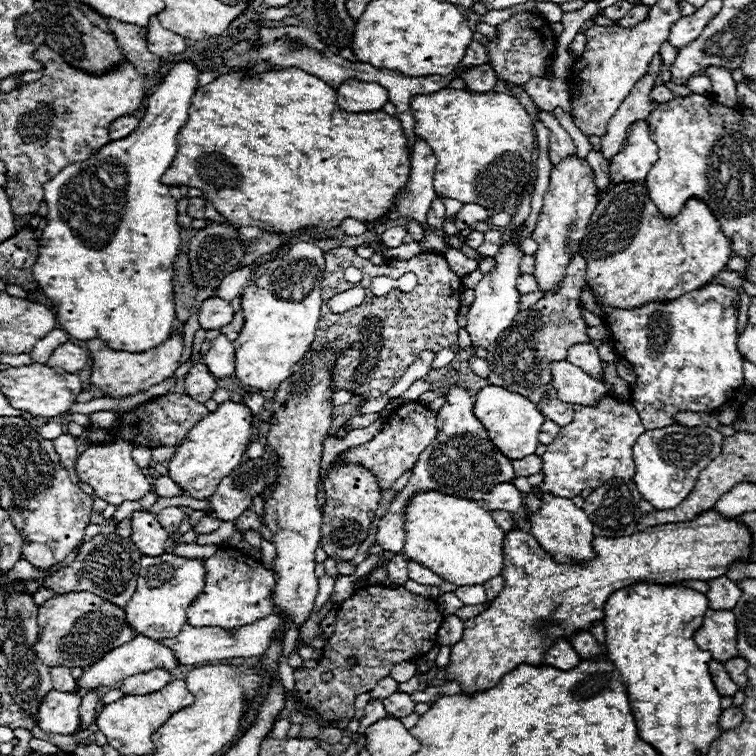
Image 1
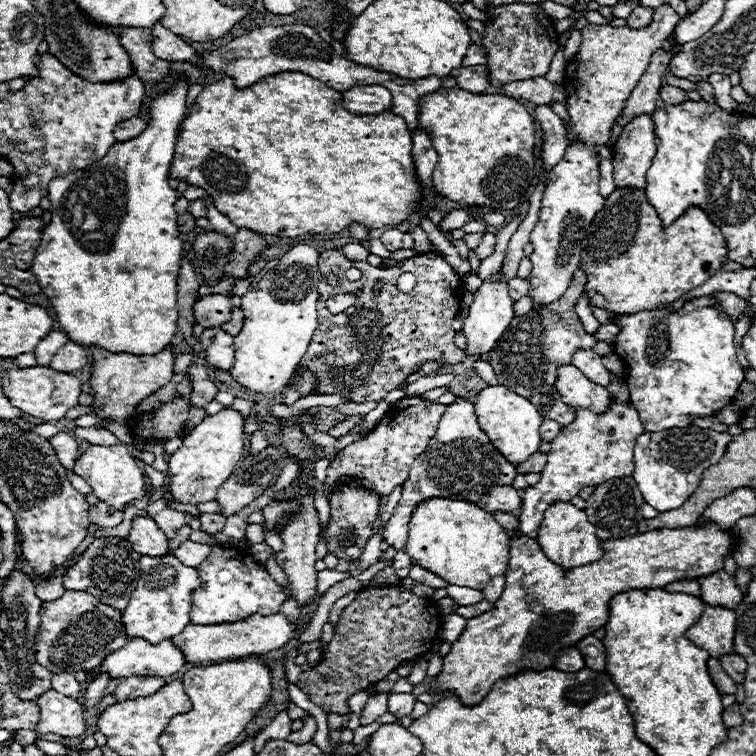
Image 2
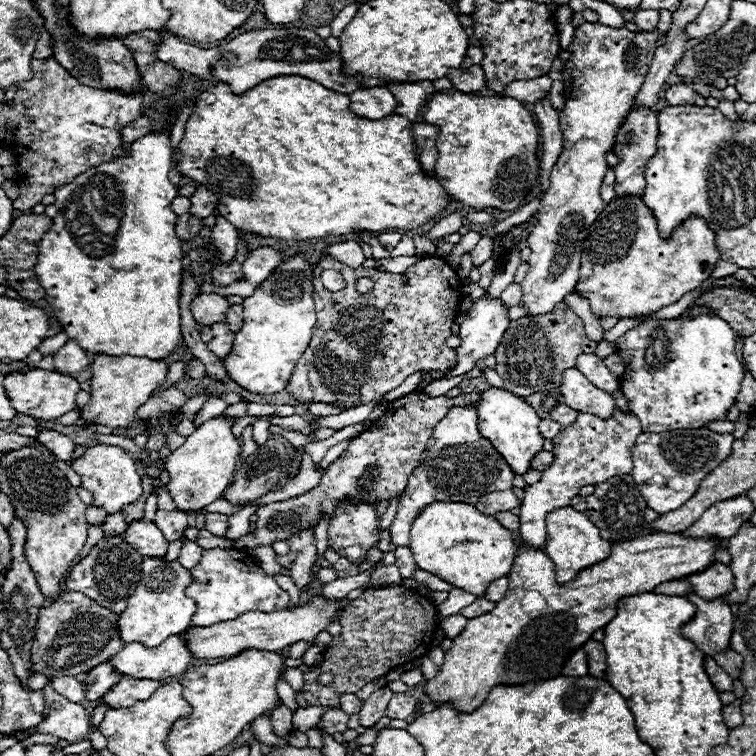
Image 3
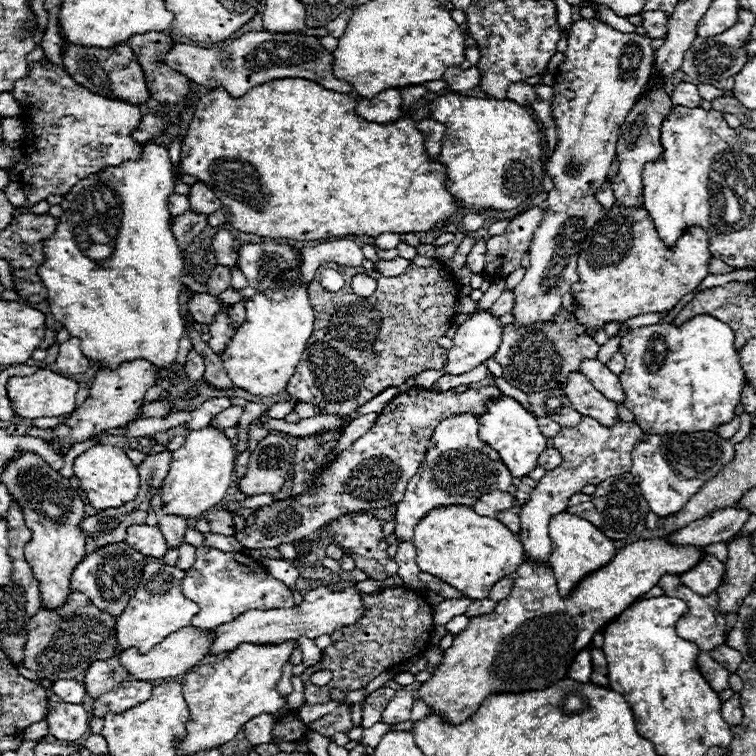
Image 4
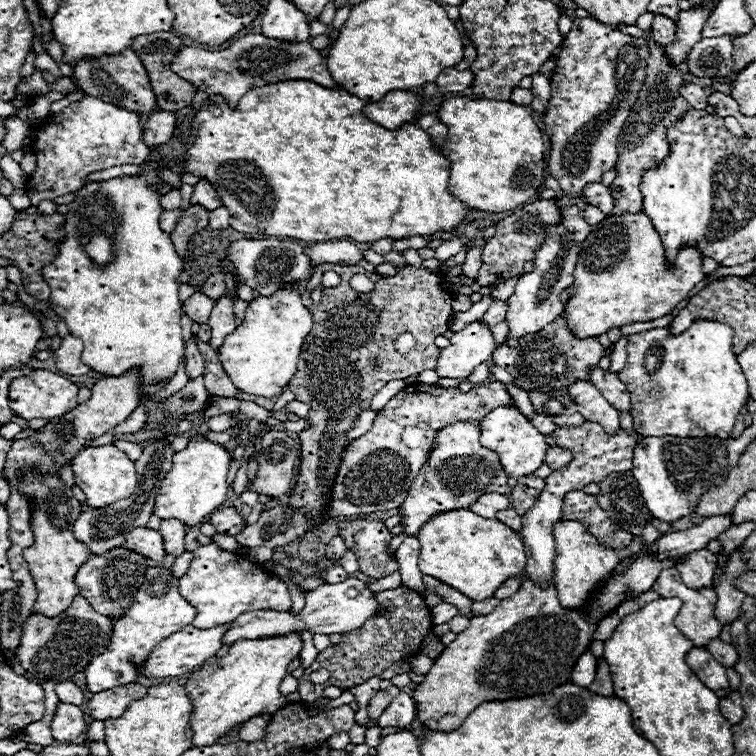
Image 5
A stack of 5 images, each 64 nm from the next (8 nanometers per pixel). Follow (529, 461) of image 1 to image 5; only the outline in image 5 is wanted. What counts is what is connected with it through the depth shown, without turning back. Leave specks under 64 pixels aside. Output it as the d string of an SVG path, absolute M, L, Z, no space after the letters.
M550 448L550 454L546 456L546 464L550 466L550 468L554 468L554 470L560 470L560 468L564 468L564 466L568 466L570 462L572 462L572 458L574 458L574 454L572 454L572 450L568 450L568 448Z

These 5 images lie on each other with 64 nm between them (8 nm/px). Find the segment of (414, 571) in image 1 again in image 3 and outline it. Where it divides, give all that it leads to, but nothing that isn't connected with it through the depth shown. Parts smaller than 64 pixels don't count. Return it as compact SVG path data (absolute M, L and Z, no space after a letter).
M420 568L414 572L414 580L420 582L422 586L430 588L430 590L436 590L436 592L450 592L452 590L452 586L448 582L444 582L438 576L434 576L434 574L426 572L426 570L420 570Z

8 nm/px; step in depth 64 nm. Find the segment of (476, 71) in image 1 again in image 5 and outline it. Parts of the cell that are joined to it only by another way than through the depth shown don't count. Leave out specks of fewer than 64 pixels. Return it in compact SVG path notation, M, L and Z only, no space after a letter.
M442 70L442 74L434 82L440 92L462 92L470 88L472 84L472 74L470 70L458 72L458 70Z

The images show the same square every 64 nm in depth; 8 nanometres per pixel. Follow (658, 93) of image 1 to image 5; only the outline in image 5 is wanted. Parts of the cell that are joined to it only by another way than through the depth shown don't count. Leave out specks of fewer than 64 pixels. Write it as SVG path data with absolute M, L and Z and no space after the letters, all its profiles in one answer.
M686 84L686 86L682 86L680 94L690 102L692 108L696 108L696 110L706 110L706 106L708 106L708 96L706 96L704 88L700 88L698 84Z

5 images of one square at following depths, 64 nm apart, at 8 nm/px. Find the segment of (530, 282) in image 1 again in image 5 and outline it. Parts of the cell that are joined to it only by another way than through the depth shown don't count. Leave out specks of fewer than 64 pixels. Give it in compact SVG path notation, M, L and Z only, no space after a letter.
M494 302L494 304L490 304L490 308L488 308L486 314L482 316L482 322L484 322L486 326L494 328L498 322L504 320L504 316L506 316L506 308L508 308L506 302Z

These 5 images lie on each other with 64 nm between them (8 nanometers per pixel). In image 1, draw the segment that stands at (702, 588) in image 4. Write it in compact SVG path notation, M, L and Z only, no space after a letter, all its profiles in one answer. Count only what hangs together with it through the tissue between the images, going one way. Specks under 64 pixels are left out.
M726 576L712 578L706 584L708 584L708 592L706 592L708 606L714 610L732 610L742 596L742 590L736 586L736 582L732 582Z

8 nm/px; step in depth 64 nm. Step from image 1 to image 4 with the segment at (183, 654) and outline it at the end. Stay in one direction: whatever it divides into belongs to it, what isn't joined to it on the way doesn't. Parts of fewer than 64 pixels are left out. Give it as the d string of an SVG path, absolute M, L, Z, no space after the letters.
M356 584L346 586L342 592L330 590L328 586L318 586L310 592L306 592L306 598L300 606L294 606L290 610L248 610L240 614L236 620L222 624L214 628L216 640L212 646L212 654L230 652L242 642L250 644L278 644L286 640L298 640L300 636L316 638L322 634L332 634L334 630L342 630L344 626L356 624L364 616L364 592L358 590Z

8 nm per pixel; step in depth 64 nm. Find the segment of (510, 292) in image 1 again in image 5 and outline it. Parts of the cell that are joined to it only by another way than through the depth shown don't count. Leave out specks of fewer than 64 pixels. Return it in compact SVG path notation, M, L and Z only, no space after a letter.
M480 322L468 324L450 338L450 346L440 350L436 372L440 378L468 378L474 368L490 360L496 340Z

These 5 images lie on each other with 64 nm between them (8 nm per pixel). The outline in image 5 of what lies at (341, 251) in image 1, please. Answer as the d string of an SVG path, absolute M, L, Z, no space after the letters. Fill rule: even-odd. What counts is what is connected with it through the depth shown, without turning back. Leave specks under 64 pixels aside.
M326 262L318 266L312 280L306 284L304 296L320 286L322 274L328 270L340 276L340 284L324 288L324 296L318 306L310 302L314 326L302 346L298 374L294 374L288 386L296 394L296 400L304 400L310 406L310 412L304 418L310 426L300 432L302 462L298 482L288 506L302 510L310 518L320 518L330 504L332 486L348 448L346 436L356 418L364 410L370 410L374 394L386 382L436 368L440 348L434 344L434 338L448 330L452 316L452 296L442 290L442 276L426 268L408 266L400 274L384 278L380 274L366 272L360 266L338 266ZM354 274L366 274L376 282L376 288L368 294L354 292L348 284ZM402 332L412 332L416 338L414 350L408 354L398 354L394 350L394 340Z

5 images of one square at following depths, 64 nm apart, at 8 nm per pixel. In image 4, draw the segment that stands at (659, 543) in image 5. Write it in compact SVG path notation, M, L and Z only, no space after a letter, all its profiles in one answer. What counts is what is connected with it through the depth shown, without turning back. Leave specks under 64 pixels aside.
M736 506L724 508L670 534L668 540L674 546L696 546L696 548L704 548L712 542L728 542L734 536L734 532L742 528L748 516L750 514L744 508L742 510Z

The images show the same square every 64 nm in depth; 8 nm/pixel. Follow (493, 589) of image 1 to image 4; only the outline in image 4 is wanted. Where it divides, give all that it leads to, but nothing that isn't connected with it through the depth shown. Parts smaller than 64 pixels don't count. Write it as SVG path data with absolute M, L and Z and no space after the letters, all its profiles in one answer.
M502 578L502 582L498 582L498 584L494 586L494 590L490 590L490 596L488 596L488 598L504 600L504 598L508 598L510 590L512 590L512 578Z

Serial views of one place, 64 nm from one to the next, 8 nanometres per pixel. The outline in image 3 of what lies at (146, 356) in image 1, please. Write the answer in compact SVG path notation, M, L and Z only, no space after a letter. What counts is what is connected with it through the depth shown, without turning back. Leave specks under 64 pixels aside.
M94 356L90 402L80 408L78 426L102 424L110 428L124 428L136 420L136 410L150 398L150 392L166 380L168 366L164 360L136 358L136 356Z

